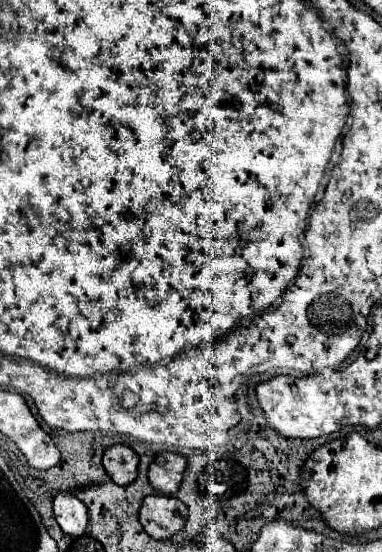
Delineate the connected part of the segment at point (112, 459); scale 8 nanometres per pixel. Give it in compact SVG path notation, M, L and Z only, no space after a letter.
M124 444L110 446L104 452L104 468L114 484L128 486L138 474L138 454Z

